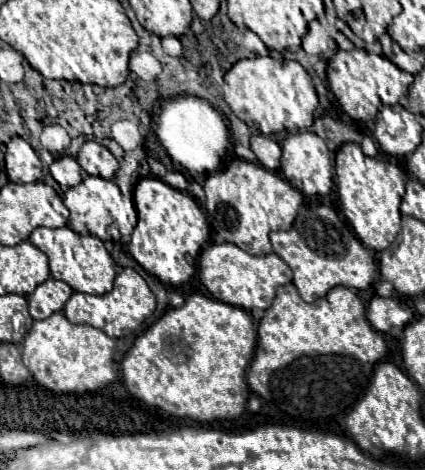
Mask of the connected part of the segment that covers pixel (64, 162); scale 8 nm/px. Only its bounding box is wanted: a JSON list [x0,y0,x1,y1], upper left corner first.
[49,156,85,190]

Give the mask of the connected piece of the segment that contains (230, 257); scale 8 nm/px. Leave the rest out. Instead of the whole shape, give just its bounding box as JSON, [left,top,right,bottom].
[199,244,293,310]

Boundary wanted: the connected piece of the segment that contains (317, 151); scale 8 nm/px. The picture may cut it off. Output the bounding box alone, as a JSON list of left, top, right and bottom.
[281,132,333,196]

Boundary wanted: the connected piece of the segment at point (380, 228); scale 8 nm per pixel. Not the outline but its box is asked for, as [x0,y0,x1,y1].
[335,144,405,252]

